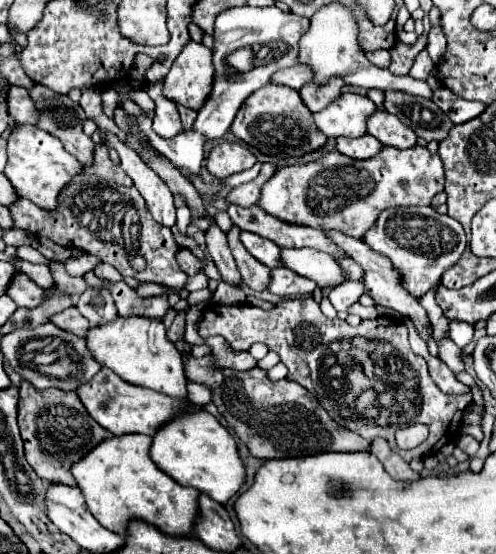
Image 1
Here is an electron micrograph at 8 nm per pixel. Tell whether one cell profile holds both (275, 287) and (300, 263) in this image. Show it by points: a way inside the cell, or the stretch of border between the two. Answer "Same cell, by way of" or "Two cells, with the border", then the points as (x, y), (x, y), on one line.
Two cells, with the border (279, 267), (292, 270), (292, 272), (314, 281), (318, 291)

